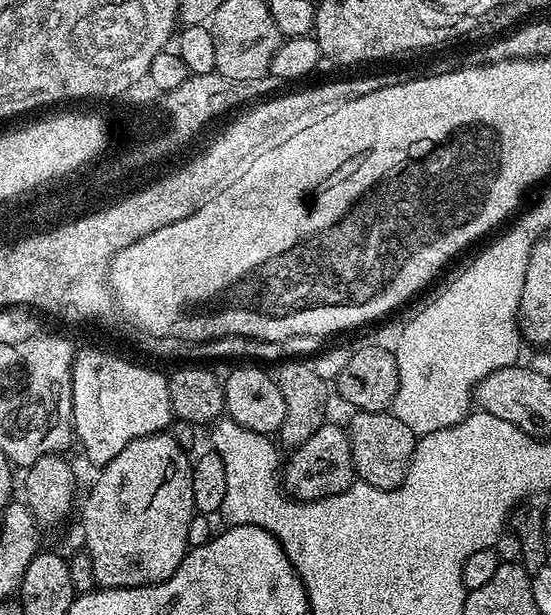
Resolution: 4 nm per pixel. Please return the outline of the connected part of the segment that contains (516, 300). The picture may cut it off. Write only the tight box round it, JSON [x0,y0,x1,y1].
[391,221,535,437]

